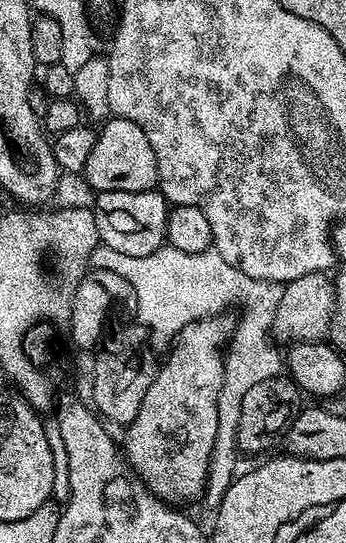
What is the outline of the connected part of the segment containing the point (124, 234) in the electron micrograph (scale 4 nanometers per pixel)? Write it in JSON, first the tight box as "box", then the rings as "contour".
{"box":[93,189,169,257],"contour":[[[158,189],[137,193],[101,191],[95,196],[93,210],[102,246],[117,249],[117,253],[129,253],[129,257],[145,257],[156,251],[158,247],[164,246],[169,204]]]}

